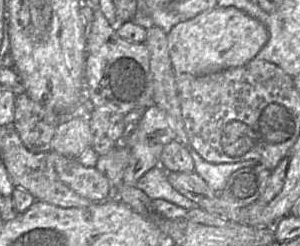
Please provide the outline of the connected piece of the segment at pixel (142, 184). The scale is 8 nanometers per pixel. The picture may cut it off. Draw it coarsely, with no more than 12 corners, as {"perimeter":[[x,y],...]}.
{"perimeter":[[156,166],[136,188],[151,200],[164,199],[186,210],[194,202],[171,186],[167,171]]}

